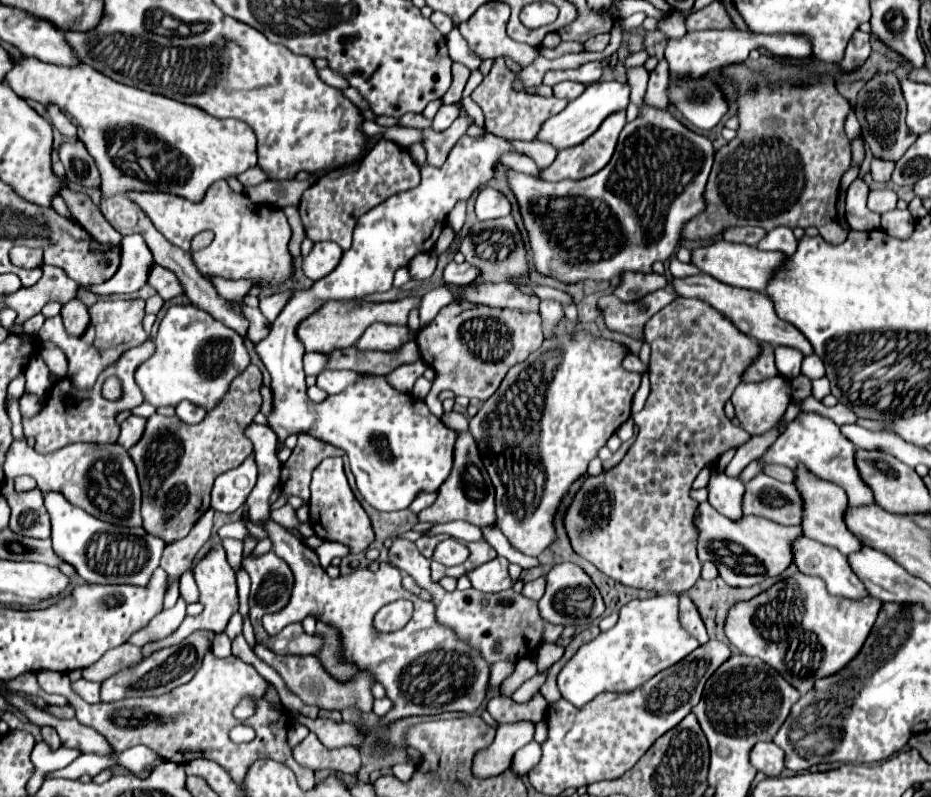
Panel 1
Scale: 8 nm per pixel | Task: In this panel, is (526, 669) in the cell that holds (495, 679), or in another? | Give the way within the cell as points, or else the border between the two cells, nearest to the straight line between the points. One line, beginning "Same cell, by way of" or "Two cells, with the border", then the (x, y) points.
Two cells, with the border (501, 686), (501, 684), (514, 672), (515, 664)

